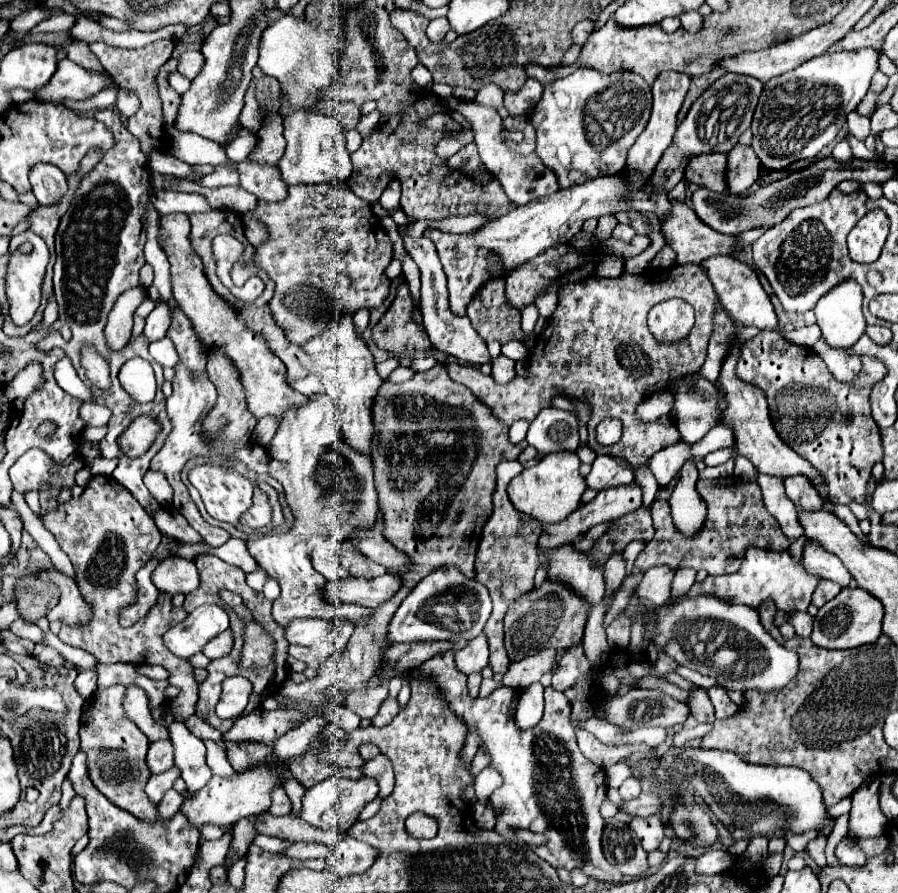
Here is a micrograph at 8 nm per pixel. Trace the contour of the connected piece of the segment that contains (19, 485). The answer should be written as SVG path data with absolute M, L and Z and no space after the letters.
M34 448L20 456L10 468L10 480L16 490L46 490L48 486L72 488L76 472L84 466L80 454L72 454L62 462L54 462L46 452Z

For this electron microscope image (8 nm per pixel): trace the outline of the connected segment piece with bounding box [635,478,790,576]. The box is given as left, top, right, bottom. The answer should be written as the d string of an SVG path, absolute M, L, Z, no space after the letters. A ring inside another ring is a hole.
M720 478L720 480L698 480L698 492L708 504L708 520L704 528L692 536L682 536L670 518L668 502L656 500L652 504L652 518L656 534L644 546L644 550L638 554L635 565L642 570L648 570L652 566L670 566L674 570L678 568L694 568L694 570L706 570L710 576L730 574L730 556L736 556L738 560L744 554L744 548L754 544L758 548L769 548L775 551L787 550L790 542L776 518L766 510L760 494L760 486L756 482L742 482L736 478ZM730 544L736 544L734 548Z

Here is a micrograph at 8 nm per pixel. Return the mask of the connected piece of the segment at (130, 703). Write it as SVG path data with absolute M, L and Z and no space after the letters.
M138 686L126 688L126 698L124 698L124 710L130 720L136 722L136 726L148 734L150 740L166 740L168 738L168 728L158 724L150 712L148 712L148 698L146 692Z

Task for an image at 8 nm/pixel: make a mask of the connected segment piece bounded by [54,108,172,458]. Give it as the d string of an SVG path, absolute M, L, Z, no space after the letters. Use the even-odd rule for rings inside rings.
M106 108L98 110L94 114L96 120L102 120L106 126L110 126L116 144L110 148L110 152L104 154L104 158L90 170L90 174L84 176L80 182L78 190L74 192L70 200L68 212L60 220L60 228L56 232L56 264L54 264L54 298L58 304L58 318L64 324L70 324L70 330L74 338L60 348L66 352L66 356L72 360L74 368L78 370L78 376L91 389L93 398L92 403L102 404L112 410L112 420L108 422L108 434L104 440L98 442L102 448L104 458L120 458L118 448L116 448L116 438L124 432L124 428L130 426L130 422L138 414L154 414L160 416L160 422L164 426L160 434L160 448L166 442L166 436L170 434L172 426L166 414L166 398L162 390L156 392L156 398L148 404L138 404L134 402L120 386L118 382L118 370L124 362L130 358L144 358L152 362L156 370L156 380L158 388L164 384L162 376L162 366L154 362L148 354L148 340L144 334L132 336L130 342L119 352L112 352L106 346L104 338L104 326L108 320L108 312L112 310L116 298L134 288L140 286L140 268L146 264L144 260L144 244L146 244L146 230L144 230L144 212L146 204L152 198L152 182L148 176L148 166L146 166L146 154L140 148L140 142L134 134L128 132L128 128L122 124L120 114ZM90 342L90 345L105 358L112 368L112 388L107 391L98 390L86 377L85 370L81 365L80 348Z

